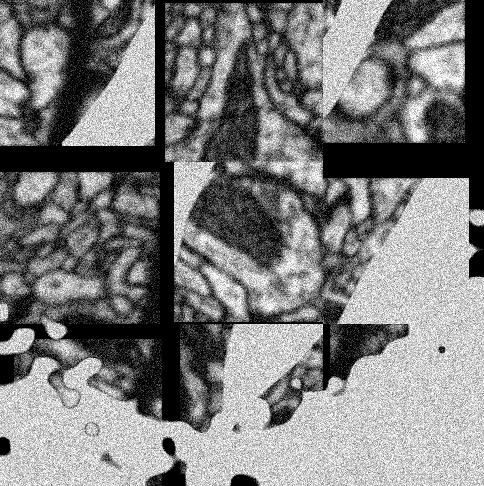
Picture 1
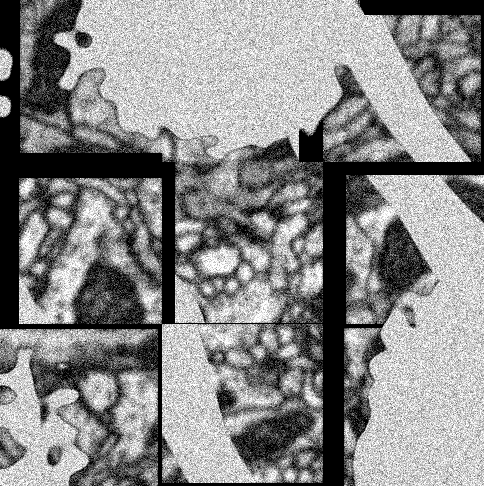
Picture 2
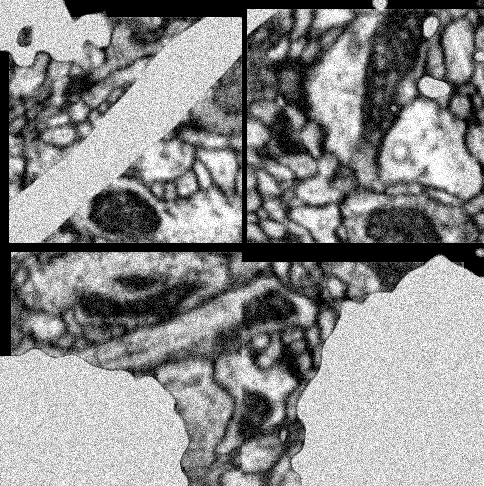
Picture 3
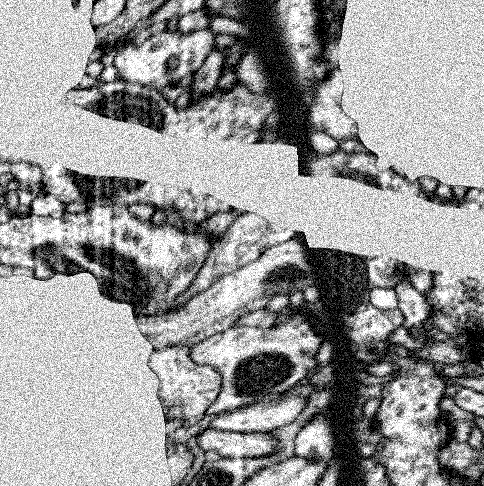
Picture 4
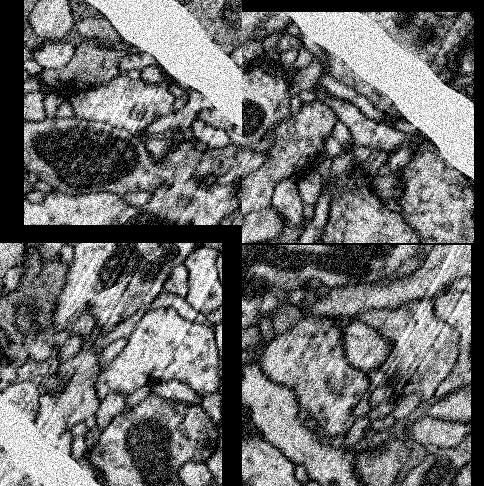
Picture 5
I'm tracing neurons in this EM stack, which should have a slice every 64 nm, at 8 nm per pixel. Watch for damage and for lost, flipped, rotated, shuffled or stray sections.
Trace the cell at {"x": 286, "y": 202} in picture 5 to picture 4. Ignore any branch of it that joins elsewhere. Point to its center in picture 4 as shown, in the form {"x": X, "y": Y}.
{"x": 318, "y": 439}

